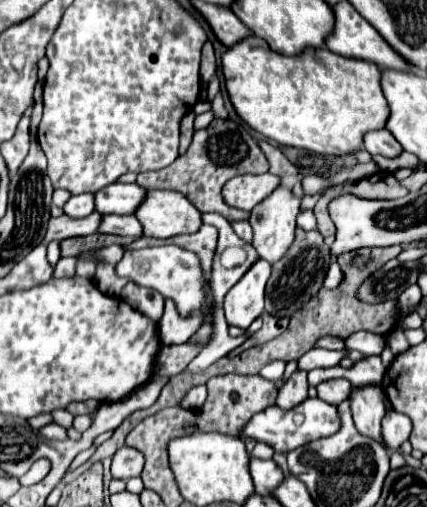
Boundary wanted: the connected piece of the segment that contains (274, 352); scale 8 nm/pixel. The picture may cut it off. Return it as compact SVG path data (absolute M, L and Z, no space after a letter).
M393 245L393 247L373 247L373 249L361 249L361 251L363 251L363 259L367 261L363 267L359 267L359 265L353 261L357 255L361 255L361 253L357 253L357 251L343 253L343 255L337 257L337 263L339 263L339 267L341 267L341 271L343 271L343 281L341 281L341 285L339 285L337 289L330 290L324 287L319 289L319 293L317 293L315 297L311 297L301 309L297 309L297 311L291 315L291 323L289 323L289 327L287 327L287 331L285 331L283 335L275 337L275 339L269 341L269 343L251 347L251 349L247 349L247 351L243 351L243 353L239 353L239 355L235 355L235 357L221 357L219 361L215 361L213 365L209 365L207 369L203 369L203 371L199 371L199 373L181 371L179 375L171 377L171 381L163 387L159 399L157 399L149 409L135 411L131 417L127 417L127 419L115 429L113 437L111 437L109 441L105 441L103 445L99 445L97 451L95 451L95 455L93 455L87 463L81 465L75 473L71 473L71 475L77 477L81 471L88 470L91 463L101 461L101 459L105 459L105 457L113 457L115 451L119 451L119 449L125 445L127 433L129 433L139 421L143 421L145 417L157 413L159 409L179 405L181 397L183 397L191 387L203 385L203 383L207 383L211 377L227 375L227 373L257 375L267 363L271 363L271 361L275 361L275 359L281 359L281 361L285 361L285 363L297 361L297 359L299 359L303 353L307 353L307 351L313 347L313 343L315 343L317 339L321 339L323 335L333 335L333 337L339 337L339 339L343 339L343 341L345 341L349 335L357 333L357 331L371 331L371 333L377 333L377 335L389 335L389 333L395 329L395 325L397 325L397 321L395 321L396 299L392 299L392 303L369 305L369 303L360 302L359 299L357 299L357 291L359 291L361 283L373 275L373 271L381 269L389 259L395 259L395 257L401 253L401 245Z

